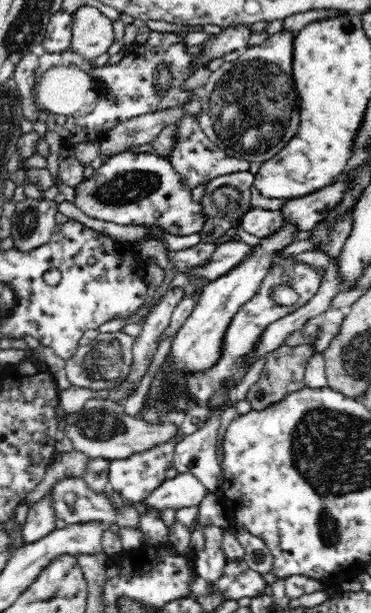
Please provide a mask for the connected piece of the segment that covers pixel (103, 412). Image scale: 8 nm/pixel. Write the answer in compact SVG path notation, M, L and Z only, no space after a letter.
M97 397L87 400L80 410L67 413L65 427L67 437L72 441L75 451L89 458L102 457L109 461L125 459L133 454L162 445L173 439L177 435L177 430L175 423L150 424L128 415L124 411L124 404Z

